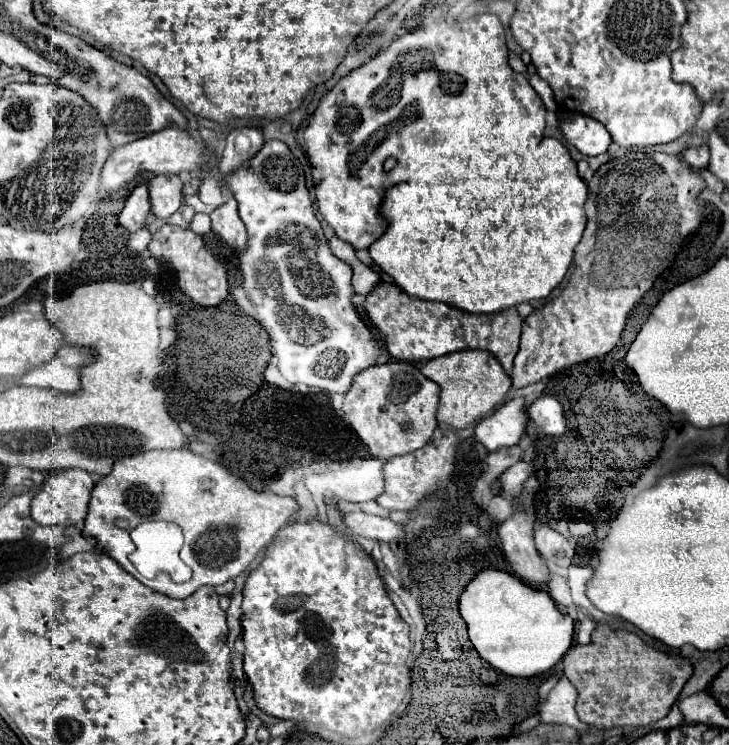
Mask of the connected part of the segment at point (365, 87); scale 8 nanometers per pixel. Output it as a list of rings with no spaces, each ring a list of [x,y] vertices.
[[[481,14],[461,22],[445,22],[445,20],[433,22],[429,26],[417,28],[397,38],[395,42],[389,44],[389,48],[381,50],[369,62],[361,64],[359,68],[343,76],[337,82],[337,86],[333,86],[333,90],[321,100],[315,114],[309,116],[297,132],[297,140],[313,166],[313,182],[315,182],[319,212],[329,222],[329,226],[337,232],[337,236],[343,242],[349,242],[355,250],[367,250],[371,246],[369,252],[375,264],[383,272],[387,272],[399,284],[399,288],[405,290],[409,296],[421,298],[421,300],[445,302],[449,306],[455,306],[473,314],[491,314],[491,312],[517,306],[521,302],[547,298],[549,292],[563,280],[567,268],[571,266],[573,250],[579,244],[587,224],[587,218],[583,212],[583,204],[587,198],[587,184],[579,178],[577,164],[569,156],[569,150],[555,138],[543,138],[545,106],[537,96],[537,92],[529,86],[527,78],[523,74],[517,74],[507,64],[507,56],[509,56],[509,50],[505,44],[505,30],[499,18],[493,14]]]

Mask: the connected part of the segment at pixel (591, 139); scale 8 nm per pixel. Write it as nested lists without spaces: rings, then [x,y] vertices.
[[[565,112],[559,122],[561,134],[585,156],[605,154],[611,146],[611,134],[597,120],[577,112]]]

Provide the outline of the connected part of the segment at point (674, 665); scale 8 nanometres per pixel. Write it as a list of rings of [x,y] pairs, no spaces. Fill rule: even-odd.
[[[595,626],[591,644],[577,644],[567,650],[563,656],[563,672],[577,688],[577,712],[581,722],[613,728],[645,726],[663,718],[691,678],[693,666],[685,656],[669,656],[645,644],[635,632]]]

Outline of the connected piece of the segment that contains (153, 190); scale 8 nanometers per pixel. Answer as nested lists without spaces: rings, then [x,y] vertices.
[[[165,174],[165,176],[155,176],[149,180],[149,196],[151,196],[151,204],[153,204],[153,214],[159,218],[169,218],[173,212],[179,210],[181,206],[181,190],[183,190],[183,182],[181,178],[175,174]]]

